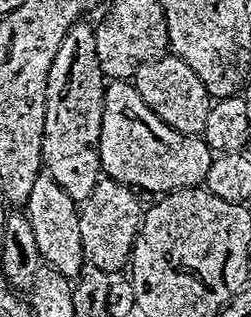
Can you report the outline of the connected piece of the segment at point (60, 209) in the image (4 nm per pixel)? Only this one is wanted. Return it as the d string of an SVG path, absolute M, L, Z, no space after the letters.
M47 173L37 175L25 204L25 214L31 223L42 262L70 279L76 278L85 264L80 240L78 210L76 200L73 200L52 177Z

